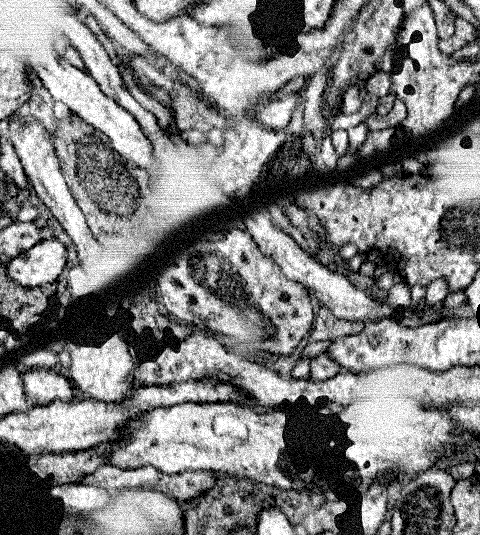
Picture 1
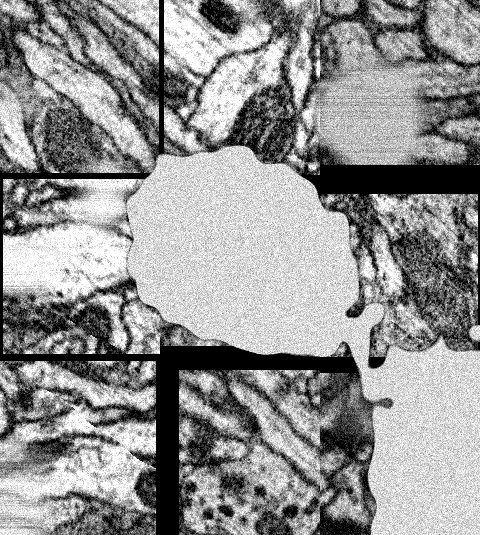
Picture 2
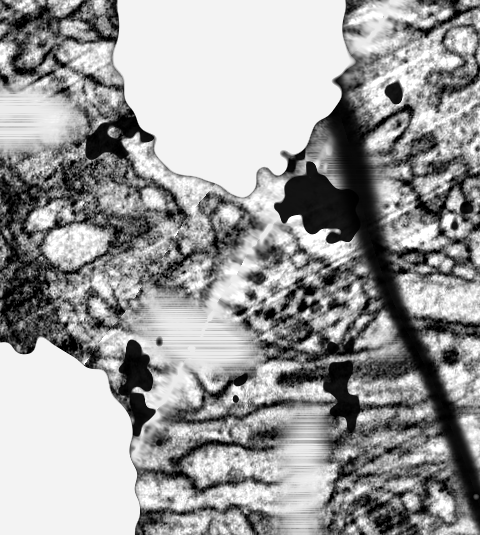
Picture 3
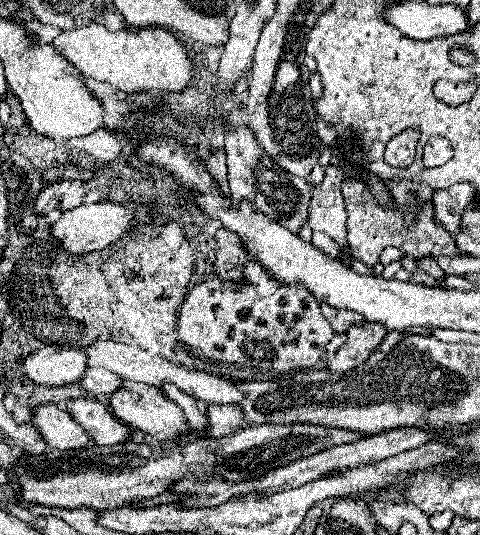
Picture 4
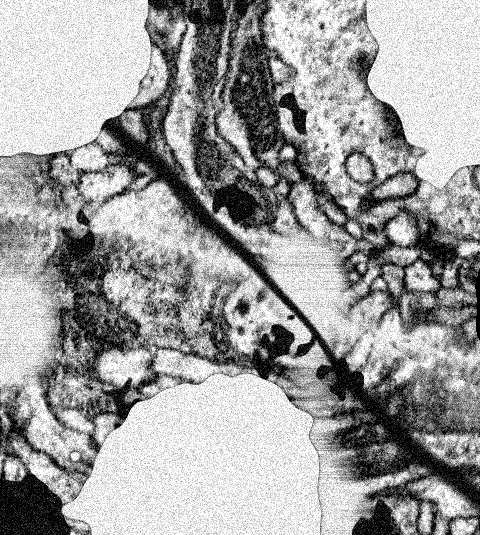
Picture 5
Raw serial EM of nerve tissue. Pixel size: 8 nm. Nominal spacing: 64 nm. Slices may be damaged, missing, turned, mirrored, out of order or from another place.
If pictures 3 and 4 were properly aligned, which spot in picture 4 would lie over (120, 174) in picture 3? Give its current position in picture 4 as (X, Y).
(118, 160)

